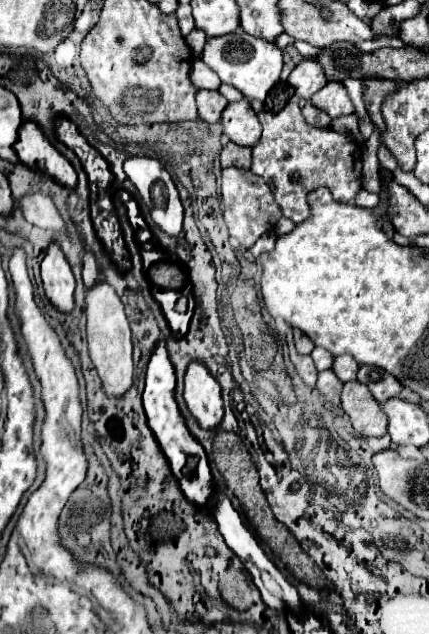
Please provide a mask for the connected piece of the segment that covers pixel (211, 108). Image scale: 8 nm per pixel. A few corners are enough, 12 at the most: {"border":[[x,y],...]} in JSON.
{"border":[[197,91],[199,117],[217,123],[227,99],[219,91]]}

